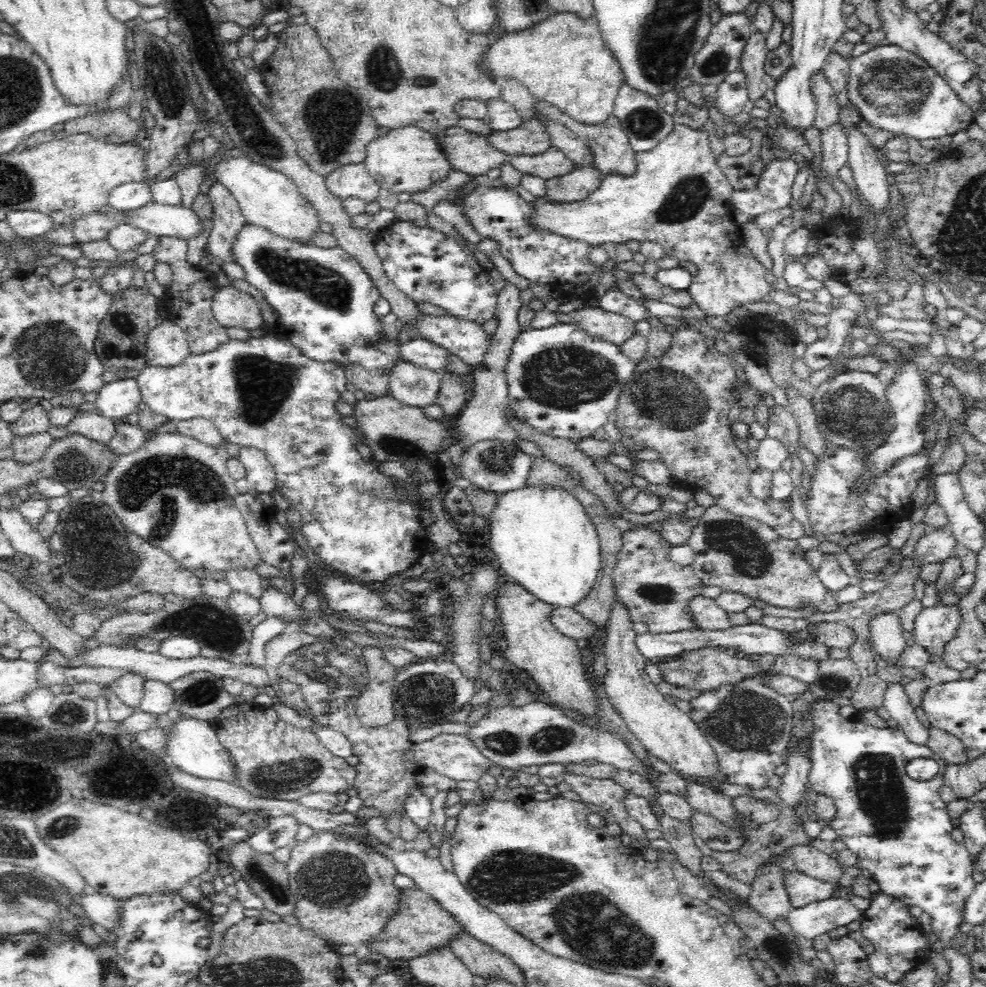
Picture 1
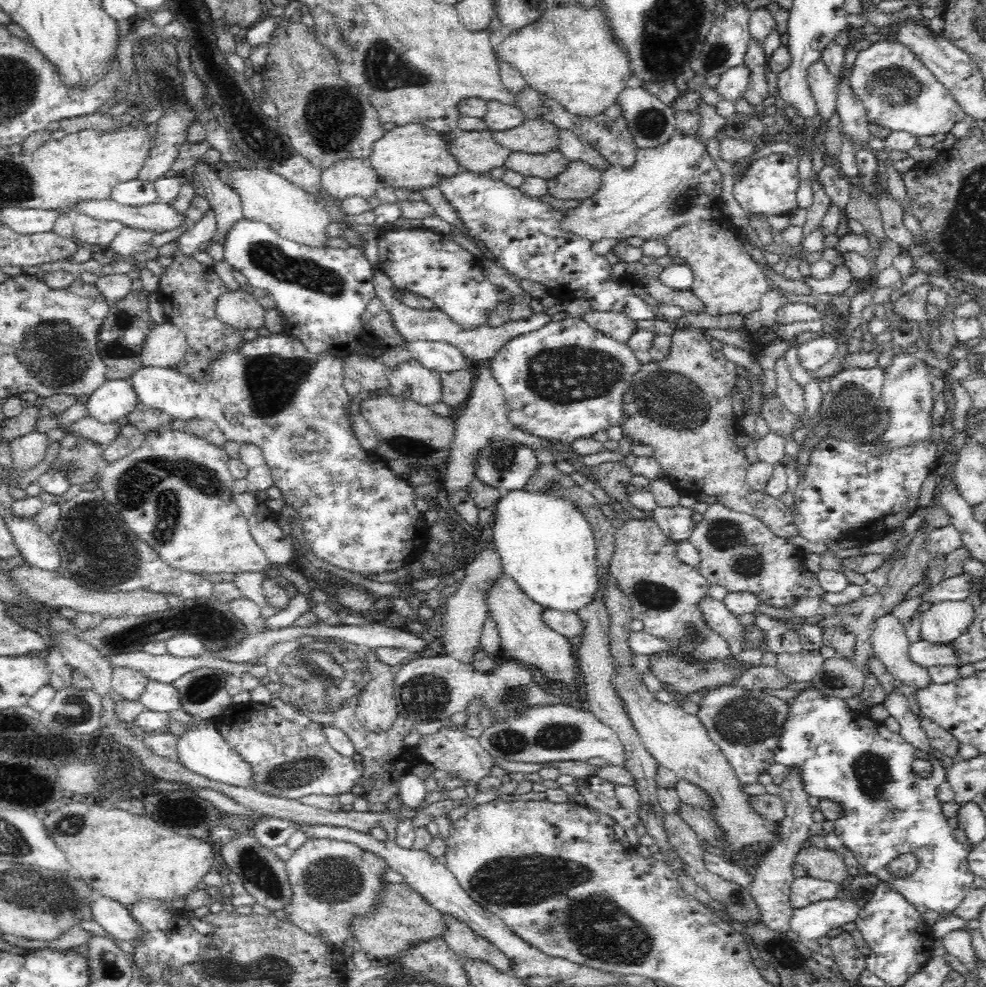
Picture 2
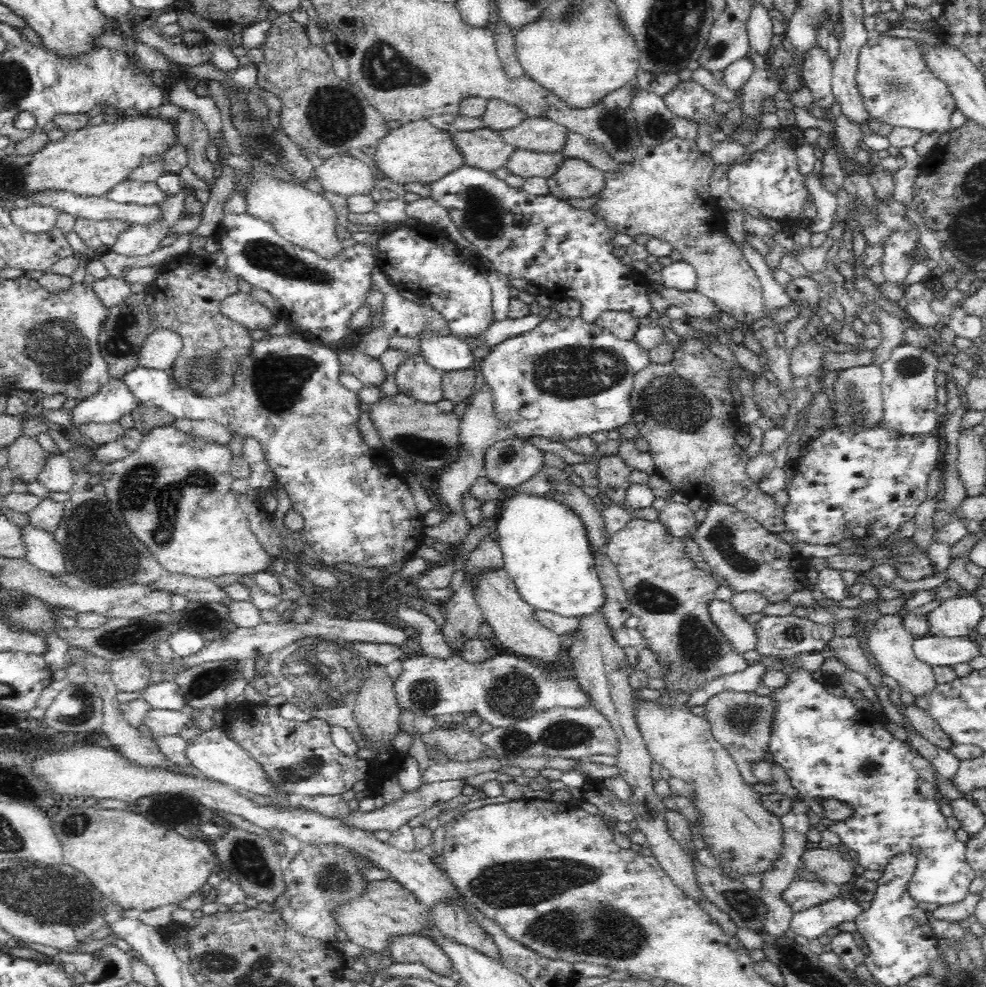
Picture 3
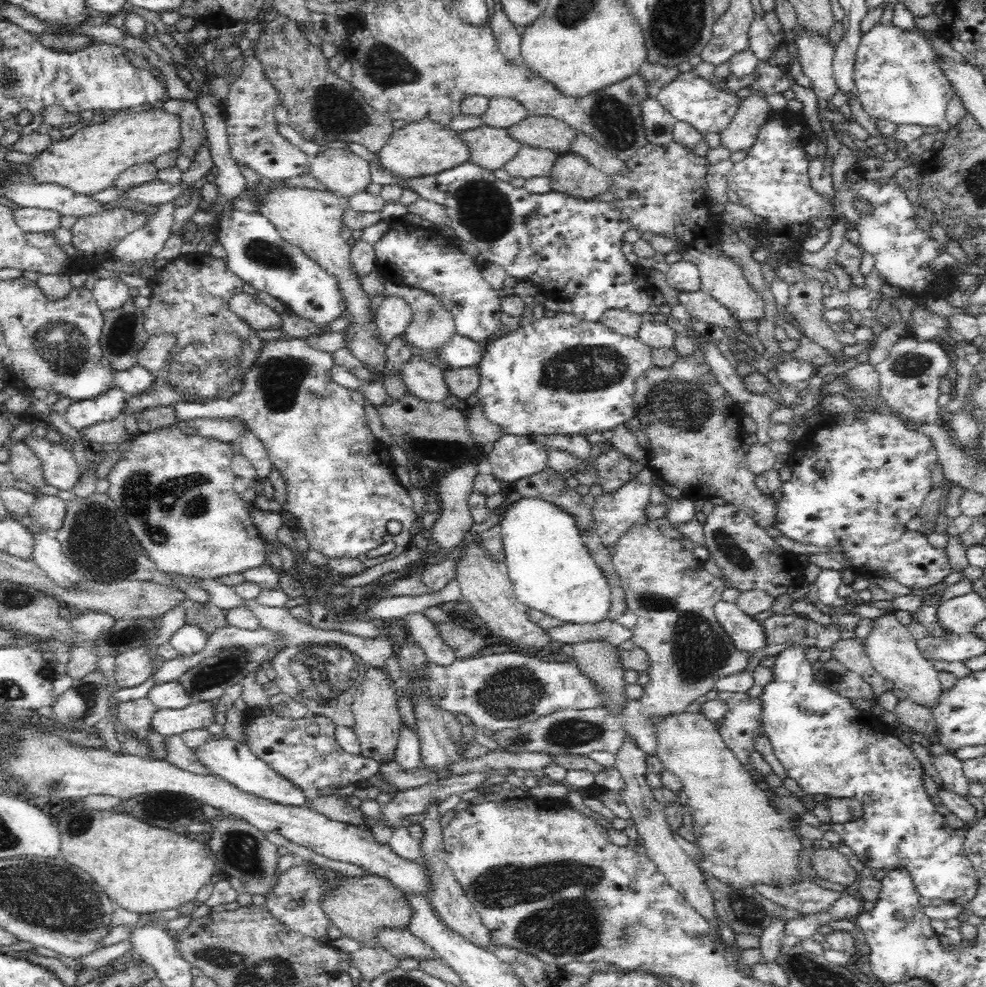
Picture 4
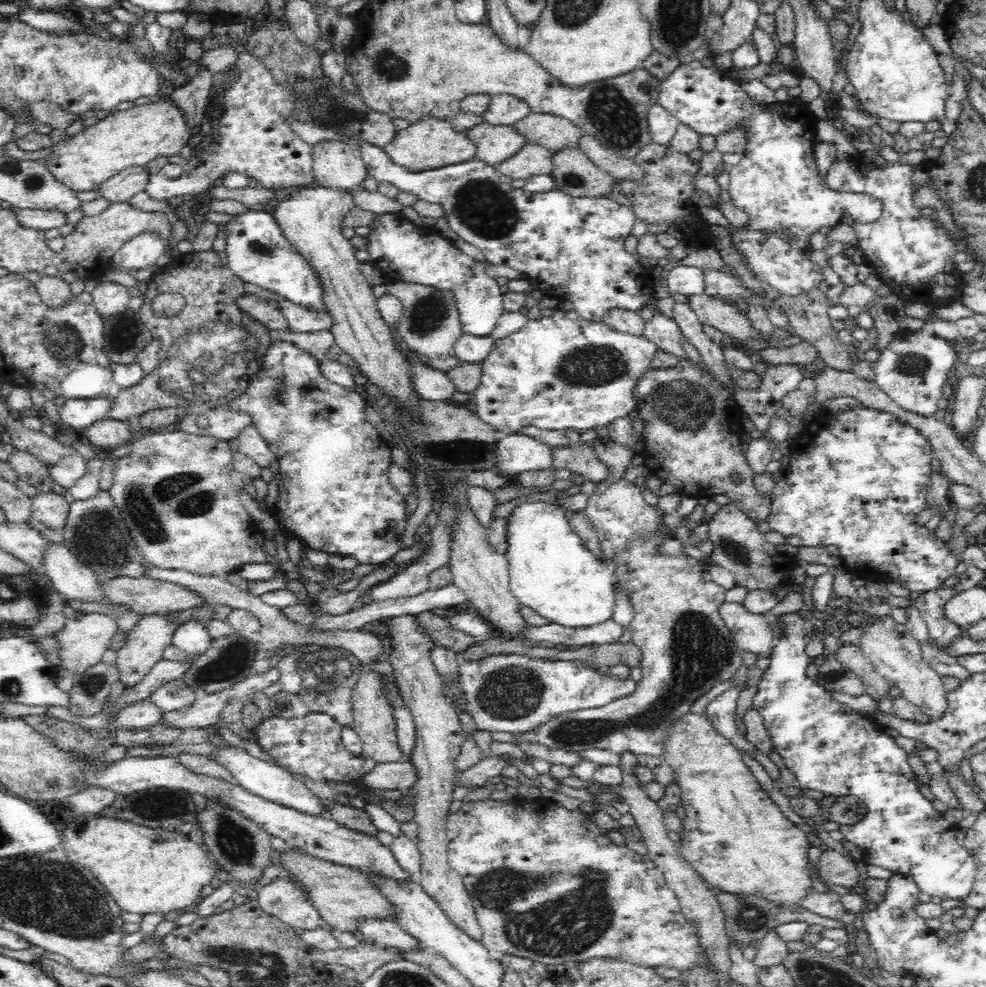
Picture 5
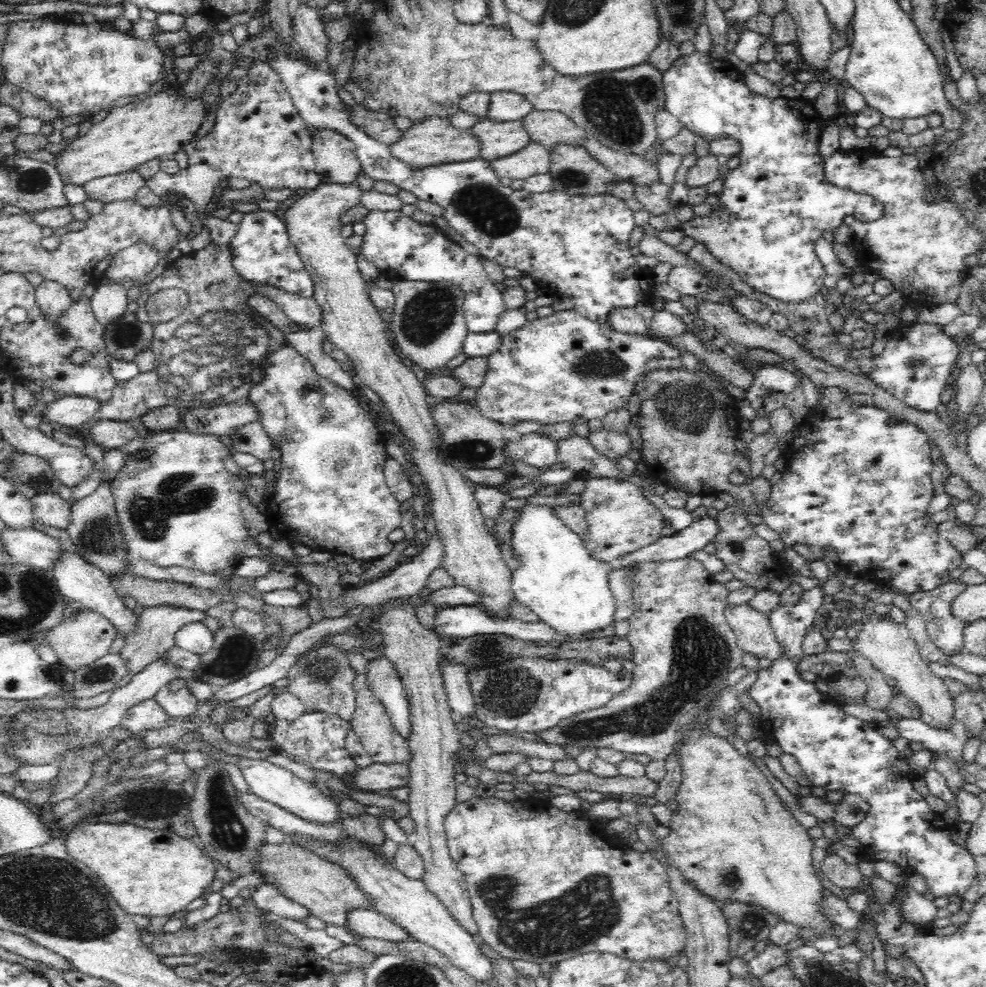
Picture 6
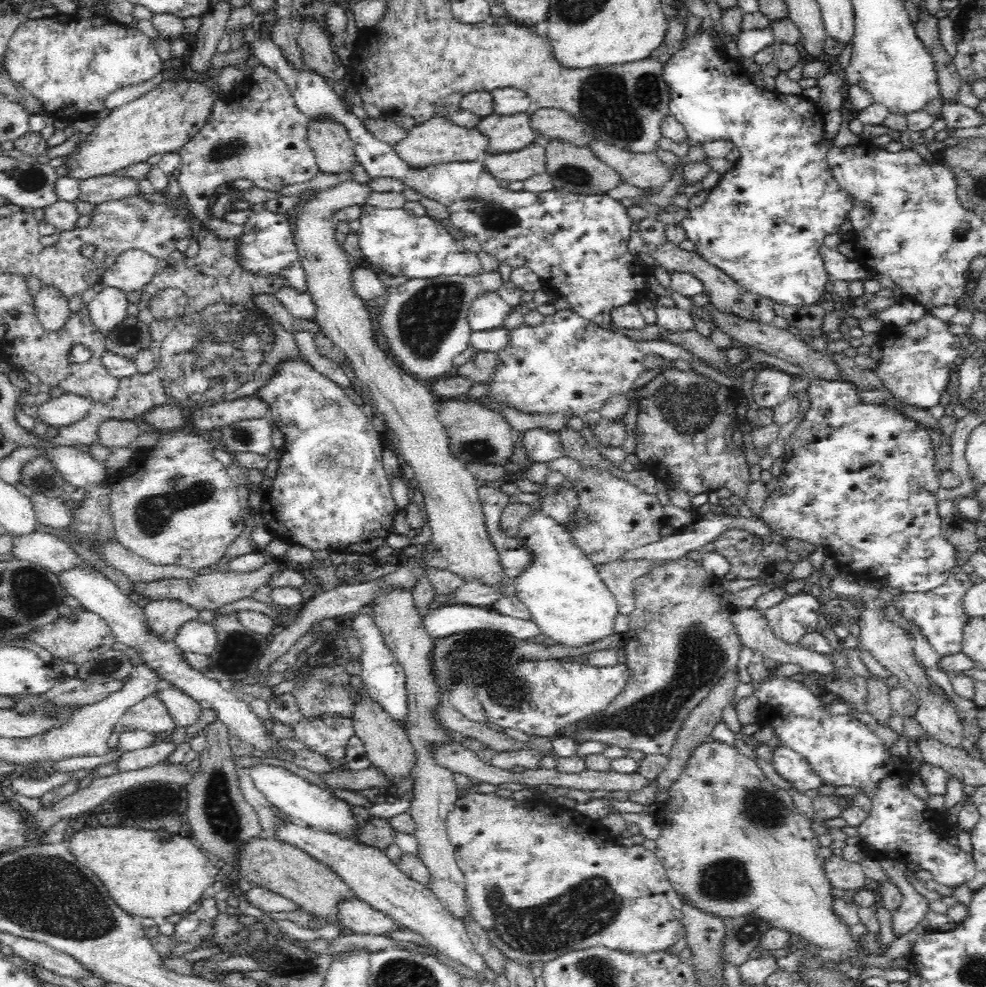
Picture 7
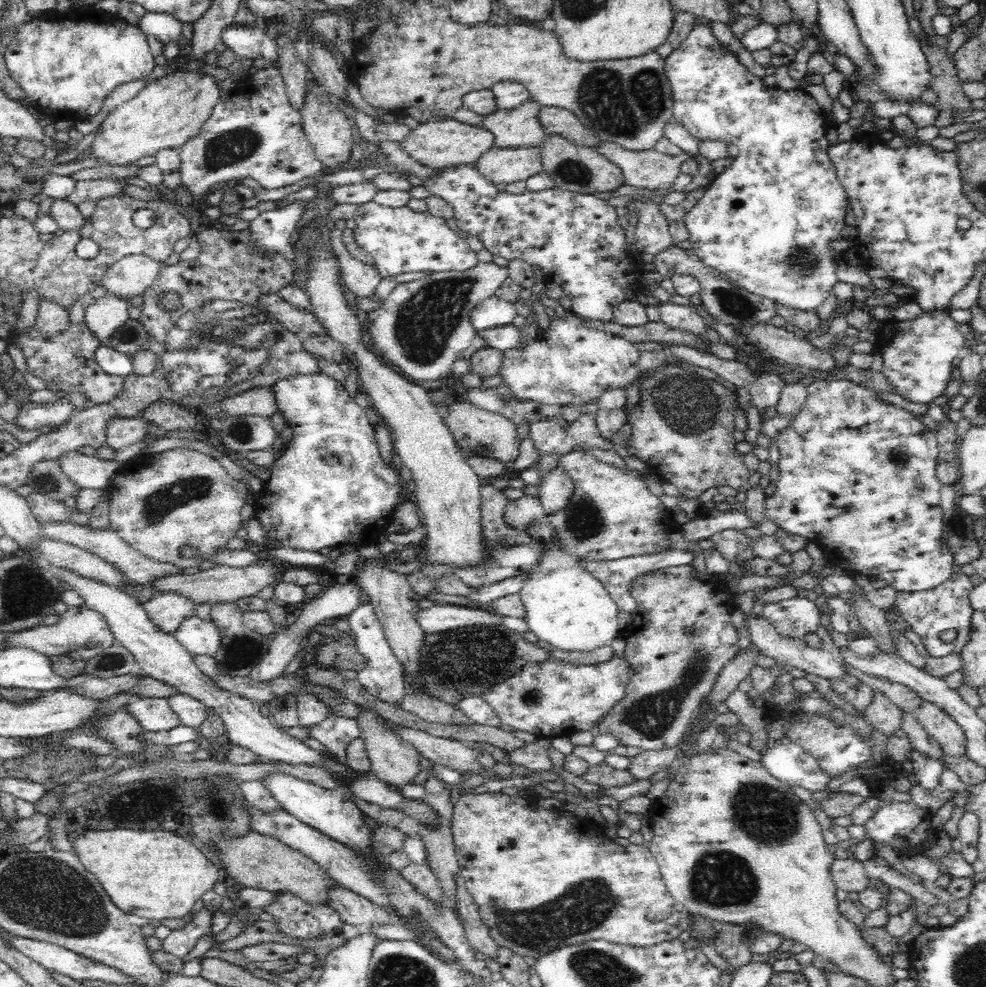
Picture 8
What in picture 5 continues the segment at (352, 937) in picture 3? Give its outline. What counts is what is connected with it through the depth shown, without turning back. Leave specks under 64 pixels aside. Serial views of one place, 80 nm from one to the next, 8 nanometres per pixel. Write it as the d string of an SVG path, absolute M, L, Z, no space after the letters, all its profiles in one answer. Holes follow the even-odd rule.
M289 848L286 852L273 852L272 864L283 864L285 875L288 872L295 876L303 876L304 883L314 906L320 916L335 930L360 933L360 922L366 920L388 919L388 922L396 922L396 916L400 914L398 905L392 903L374 883L372 877L351 866L324 861L320 858L305 854L303 851Z

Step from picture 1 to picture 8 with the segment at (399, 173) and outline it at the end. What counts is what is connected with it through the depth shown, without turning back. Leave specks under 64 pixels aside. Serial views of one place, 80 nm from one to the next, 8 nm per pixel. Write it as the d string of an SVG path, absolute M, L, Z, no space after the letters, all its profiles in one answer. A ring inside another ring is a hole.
M432 117L413 128L400 145L416 162L440 169L452 165L475 164L480 156L493 147L493 134L484 127L470 126L458 122L453 117L447 119Z

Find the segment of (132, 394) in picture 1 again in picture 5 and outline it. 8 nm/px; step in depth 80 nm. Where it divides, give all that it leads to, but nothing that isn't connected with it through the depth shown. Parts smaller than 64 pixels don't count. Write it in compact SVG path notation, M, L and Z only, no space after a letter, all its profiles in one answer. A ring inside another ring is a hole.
M113 397L66 399L57 408L58 418L71 428L82 430L89 427L94 421L106 419L113 403Z

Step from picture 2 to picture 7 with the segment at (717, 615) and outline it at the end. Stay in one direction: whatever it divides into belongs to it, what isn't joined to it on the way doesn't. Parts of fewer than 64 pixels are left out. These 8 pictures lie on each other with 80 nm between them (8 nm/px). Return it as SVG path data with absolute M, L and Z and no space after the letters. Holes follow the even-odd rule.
M734 608L731 612L728 612L728 618L732 621L732 626L736 627L738 637L742 646L756 650L756 652L762 652L764 658L773 658L778 664L786 664L791 662L792 664L799 664L803 670L809 672L818 672L820 675L826 676L826 674L832 674L836 670L834 661L830 659L829 654L820 654L811 650L808 650L800 643L794 646L785 643L780 640L774 634L768 619L763 615L761 611L756 608Z

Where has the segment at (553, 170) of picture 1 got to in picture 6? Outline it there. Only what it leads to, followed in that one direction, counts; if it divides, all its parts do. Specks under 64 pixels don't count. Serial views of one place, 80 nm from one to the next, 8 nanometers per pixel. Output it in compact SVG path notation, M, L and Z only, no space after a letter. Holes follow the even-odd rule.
M531 141L530 144L525 145L518 152L503 159L491 160L489 163L499 178L506 176L506 178L511 178L512 180L526 180L529 176L534 176L534 174L546 174L549 172L551 152L540 143Z

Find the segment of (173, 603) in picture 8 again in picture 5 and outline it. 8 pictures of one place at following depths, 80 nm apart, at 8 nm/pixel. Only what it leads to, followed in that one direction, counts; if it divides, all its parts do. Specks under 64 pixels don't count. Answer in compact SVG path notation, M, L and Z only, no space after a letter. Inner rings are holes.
M172 613L142 615L139 621L129 630L123 647L117 650L116 667L118 667L118 675L120 675L119 682L124 686L131 687L139 683L142 678L147 676L150 669L163 659L164 648L172 645L172 636L179 627L180 619L178 619L178 614L175 614L177 623L176 621L172 623L168 616L172 618Z

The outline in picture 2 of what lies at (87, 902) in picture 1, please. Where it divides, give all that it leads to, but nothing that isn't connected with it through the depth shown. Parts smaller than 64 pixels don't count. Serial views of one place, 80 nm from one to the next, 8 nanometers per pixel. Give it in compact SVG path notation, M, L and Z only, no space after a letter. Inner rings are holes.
M101 896L90 902L90 909L97 924L115 938L126 942L140 940L140 927L137 926L136 919L132 919L127 906Z

